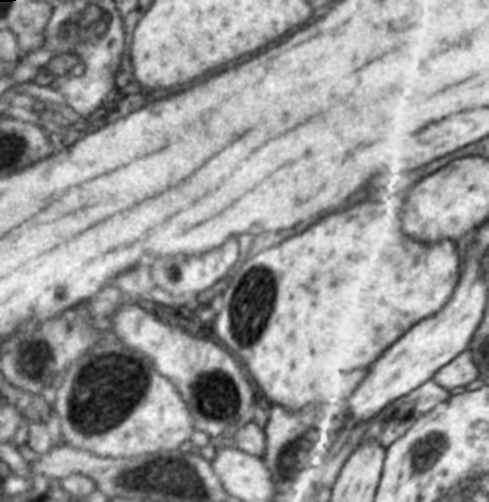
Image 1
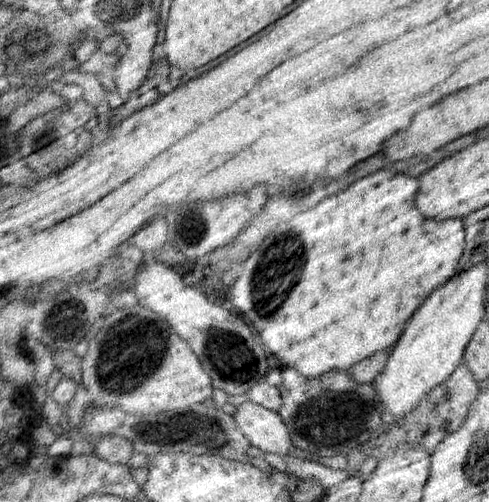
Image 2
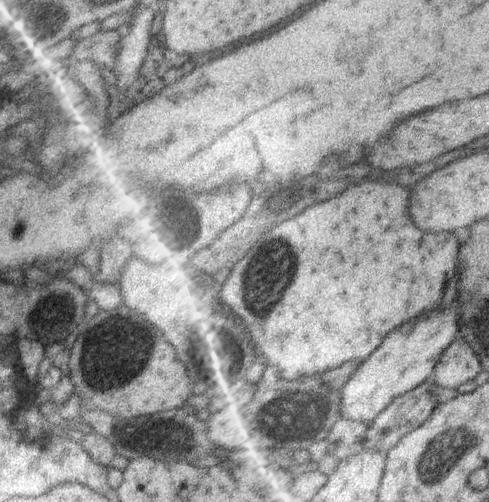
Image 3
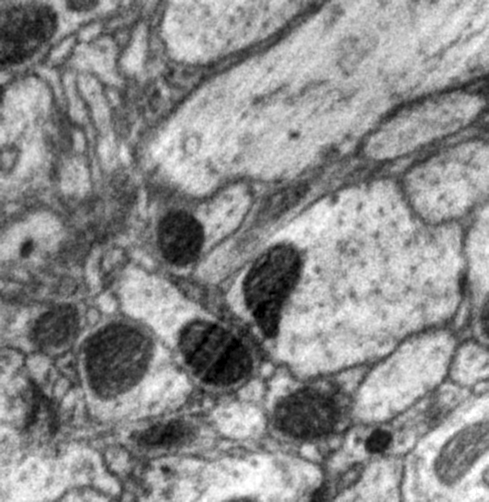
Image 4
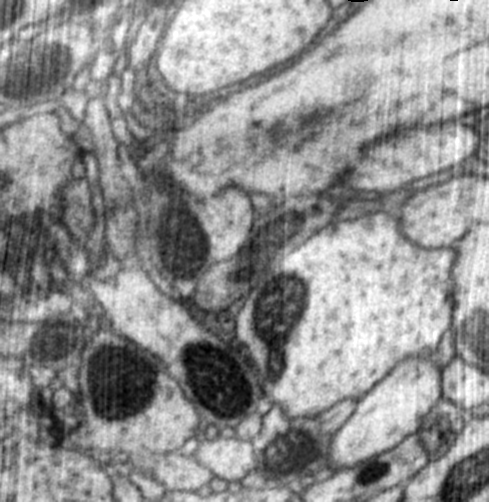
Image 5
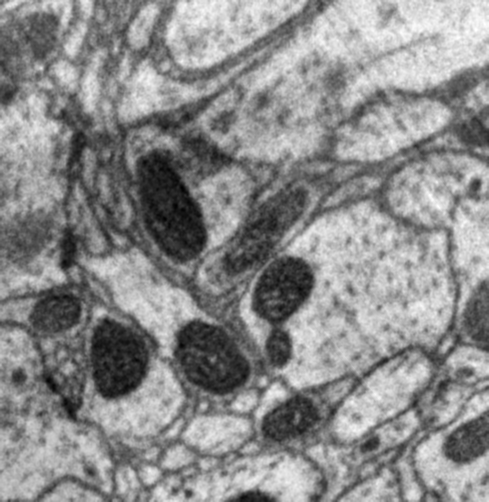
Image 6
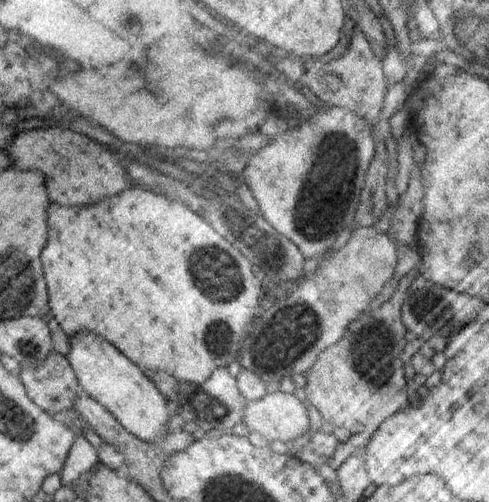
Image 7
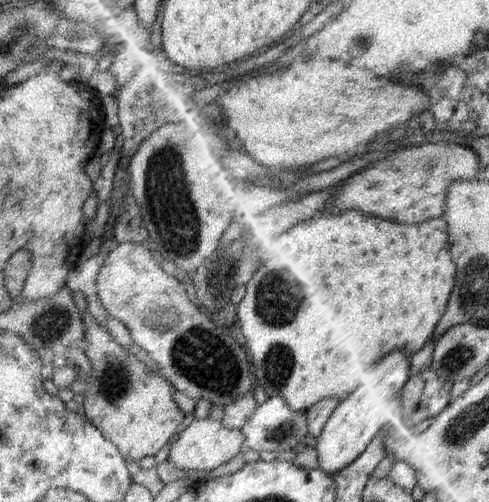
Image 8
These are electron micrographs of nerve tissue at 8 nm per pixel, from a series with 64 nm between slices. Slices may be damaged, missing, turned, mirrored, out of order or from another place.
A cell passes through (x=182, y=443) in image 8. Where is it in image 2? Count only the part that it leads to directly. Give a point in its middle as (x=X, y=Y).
(x=267, y=431)

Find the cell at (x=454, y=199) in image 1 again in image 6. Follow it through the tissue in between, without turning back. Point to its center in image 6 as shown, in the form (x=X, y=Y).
(x=423, y=191)

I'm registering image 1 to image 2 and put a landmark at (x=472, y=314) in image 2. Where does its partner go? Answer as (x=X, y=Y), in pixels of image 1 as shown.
(x=451, y=347)

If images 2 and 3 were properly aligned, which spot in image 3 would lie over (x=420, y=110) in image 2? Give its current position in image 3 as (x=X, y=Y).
(x=415, y=120)

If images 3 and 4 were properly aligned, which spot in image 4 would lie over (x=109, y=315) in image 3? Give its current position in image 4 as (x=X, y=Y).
(x=112, y=324)

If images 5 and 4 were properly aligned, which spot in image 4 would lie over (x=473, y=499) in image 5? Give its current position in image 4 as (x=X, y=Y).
(x=465, y=476)

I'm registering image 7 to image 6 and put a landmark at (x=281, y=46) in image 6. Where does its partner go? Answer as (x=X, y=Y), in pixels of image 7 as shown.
(x=224, y=34)

